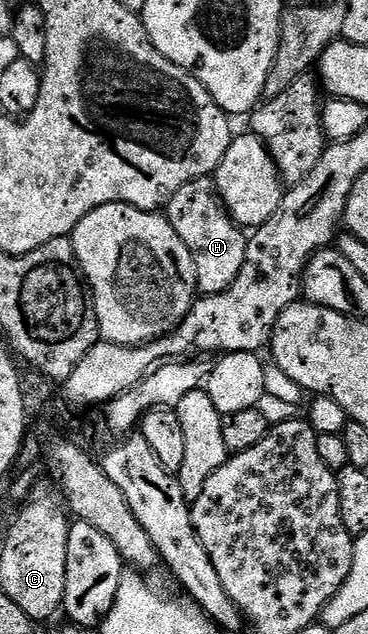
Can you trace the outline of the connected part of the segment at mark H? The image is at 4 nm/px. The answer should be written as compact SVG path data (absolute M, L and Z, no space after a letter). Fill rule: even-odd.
M202 176L193 182L185 182L185 186L181 186L181 190L177 190L177 194L173 194L173 198L165 205L165 215L173 230L177 230L181 242L185 242L185 246L189 246L193 254L193 262L197 266L199 292L205 296L212 296L233 286L237 274L241 274L241 266L245 266L248 233L236 224L227 209L223 207L214 179L211 176Z

